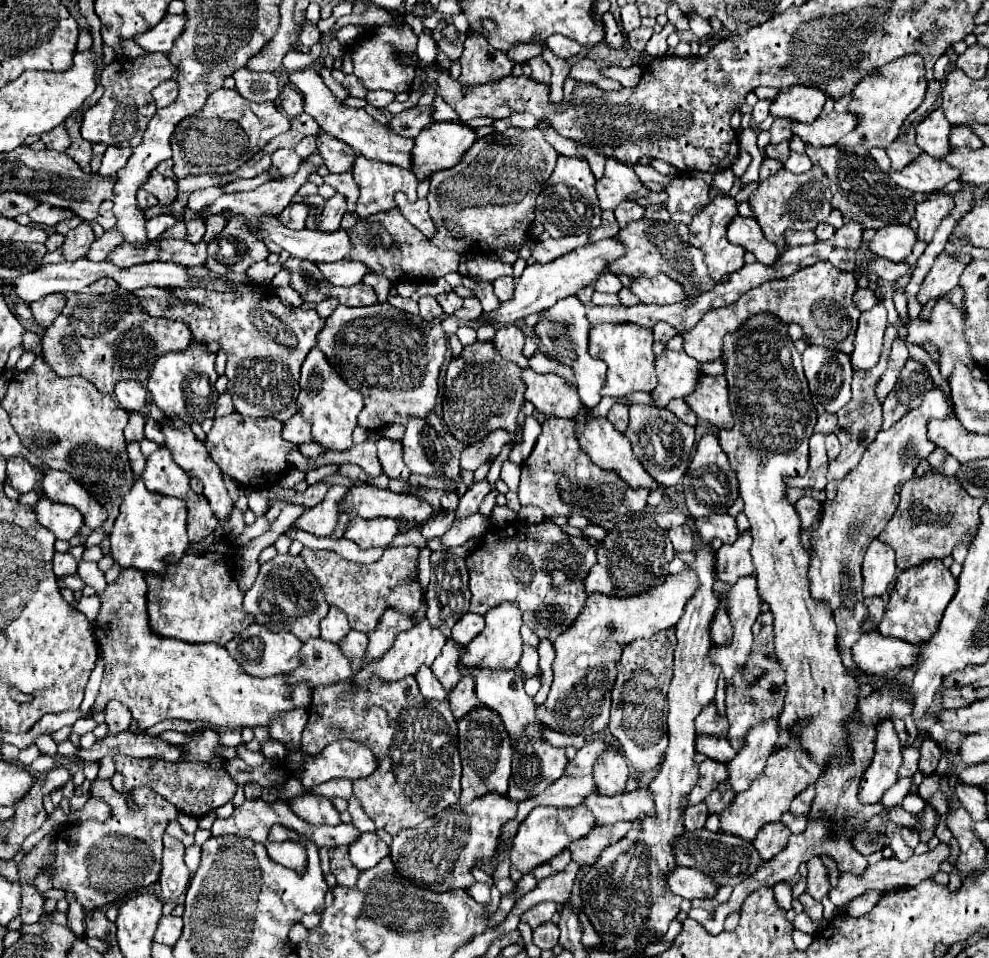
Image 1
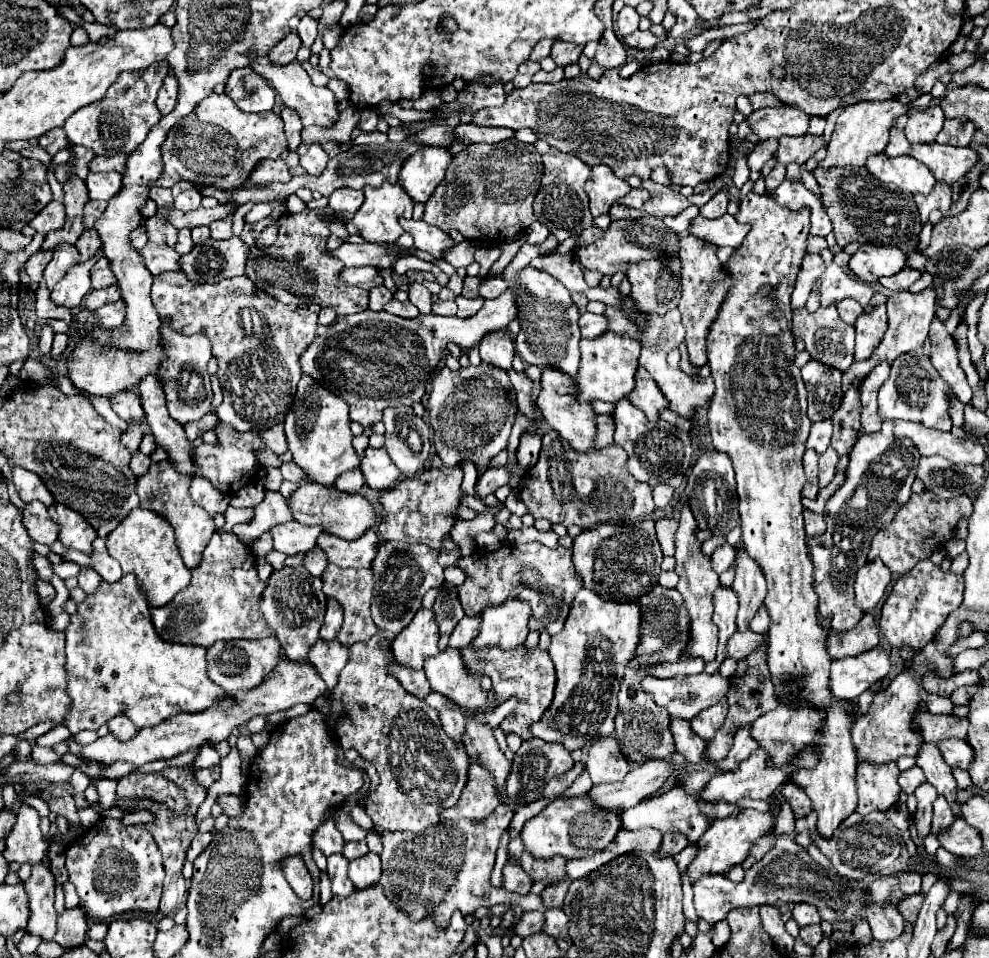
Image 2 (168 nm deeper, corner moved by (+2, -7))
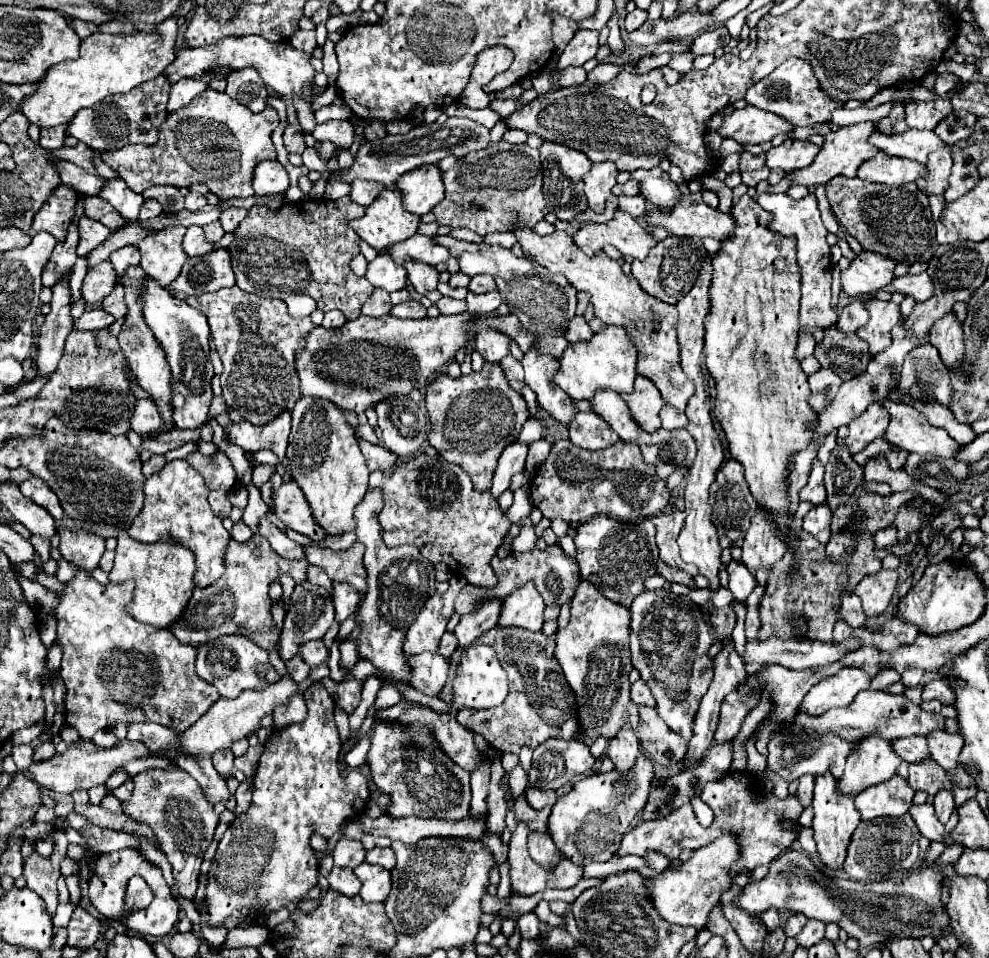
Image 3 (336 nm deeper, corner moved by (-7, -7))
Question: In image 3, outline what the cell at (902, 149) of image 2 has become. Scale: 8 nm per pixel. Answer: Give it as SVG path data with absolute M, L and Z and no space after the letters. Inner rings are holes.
M896 103L894 109L890 111L890 115L878 121L878 127L880 127L880 131L884 131L888 135L894 135L896 131L906 131L908 125L904 121L904 105Z

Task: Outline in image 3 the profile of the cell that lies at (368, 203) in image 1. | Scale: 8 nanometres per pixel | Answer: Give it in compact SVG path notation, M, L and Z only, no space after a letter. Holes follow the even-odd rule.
M386 189L380 199L366 209L362 219L354 219L348 225L370 247L384 251L390 245L412 237L420 225L420 217L404 211L400 191Z

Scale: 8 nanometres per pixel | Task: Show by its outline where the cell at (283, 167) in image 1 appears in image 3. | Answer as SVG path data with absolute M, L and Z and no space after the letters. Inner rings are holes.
M264 161L258 163L252 175L252 187L256 195L268 195L268 193L278 193L282 195L288 189L288 173L278 161Z

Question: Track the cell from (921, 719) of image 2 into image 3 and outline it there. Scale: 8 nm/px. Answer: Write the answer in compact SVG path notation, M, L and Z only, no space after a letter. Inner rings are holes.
M860 691L856 699L850 703L850 707L830 709L826 715L818 719L808 719L806 715L796 715L796 723L792 727L808 727L808 731L836 731L842 739L850 741L862 741L866 737L882 737L882 739L898 739L898 737L914 737L922 735L926 737L928 731L944 729L944 717L926 713L918 705L910 703L904 695L890 695L886 691Z

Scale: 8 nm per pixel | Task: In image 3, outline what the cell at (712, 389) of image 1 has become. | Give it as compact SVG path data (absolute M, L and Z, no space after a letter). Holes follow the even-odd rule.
M514 223L512 227L528 259L544 265L552 273L562 273L574 289L590 293L590 305L594 307L594 315L606 325L620 325L628 331L628 337L632 339L638 351L636 373L648 377L658 387L664 403L676 407L678 411L684 411L688 399L694 393L694 383L688 381L688 377L680 367L680 355L678 355L680 345L676 339L676 321L678 321L676 307L644 293L636 283L636 279L632 275L624 275L620 265L612 261L604 251L596 251L594 257L584 255L574 245L572 237L566 235L564 231L554 231L542 237L534 229L522 223Z

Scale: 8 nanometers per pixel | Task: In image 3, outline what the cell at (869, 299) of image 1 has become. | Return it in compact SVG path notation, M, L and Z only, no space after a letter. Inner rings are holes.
M852 299L840 313L836 327L840 331L856 331L860 325L868 323L868 313L864 311L864 299Z

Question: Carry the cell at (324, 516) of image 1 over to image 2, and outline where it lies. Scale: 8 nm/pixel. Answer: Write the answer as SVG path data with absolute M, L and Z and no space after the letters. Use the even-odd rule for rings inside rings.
M297 521L271 527L273 547L285 555L305 553L317 545L317 537L323 533L317 525L301 525Z

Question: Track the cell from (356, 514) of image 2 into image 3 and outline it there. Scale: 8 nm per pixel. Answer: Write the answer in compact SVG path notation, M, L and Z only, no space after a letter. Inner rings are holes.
M282 483L278 489L272 489L272 501L272 511L286 527L314 541L322 541L326 537L324 531L316 527L312 511L308 511L308 501L304 499L304 493L300 493L300 487L296 487L296 483Z

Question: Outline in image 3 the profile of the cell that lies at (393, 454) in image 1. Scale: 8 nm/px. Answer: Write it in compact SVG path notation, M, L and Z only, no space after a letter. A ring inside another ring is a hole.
M360 439L358 445L360 445L362 455L366 457L366 467L368 467L368 471L378 471L378 469L382 469L382 471L392 471L392 469L394 469L396 455L392 455L392 453L388 453L384 447L372 445L372 443L364 441L364 439Z

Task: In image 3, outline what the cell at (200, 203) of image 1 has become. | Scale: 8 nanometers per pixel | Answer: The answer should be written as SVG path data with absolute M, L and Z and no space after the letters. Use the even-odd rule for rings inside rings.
M188 193L186 195L186 209L188 211L198 211L204 205L206 205L206 197L204 195L198 195L198 193Z

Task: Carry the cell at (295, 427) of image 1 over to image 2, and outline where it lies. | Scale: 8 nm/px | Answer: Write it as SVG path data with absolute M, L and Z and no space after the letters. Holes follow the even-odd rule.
M283 425L279 427L271 427L267 431L259 431L259 435L263 435L263 439L267 439L267 447L277 453L277 455L283 455L289 445L287 445L287 437L285 437L285 431L283 431Z

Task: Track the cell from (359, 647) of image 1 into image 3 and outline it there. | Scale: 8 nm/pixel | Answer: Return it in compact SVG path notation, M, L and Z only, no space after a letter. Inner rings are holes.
M322 639L302 643L299 647L298 655L300 655L304 663L312 669L318 667L320 663L328 661L328 651L326 651Z

